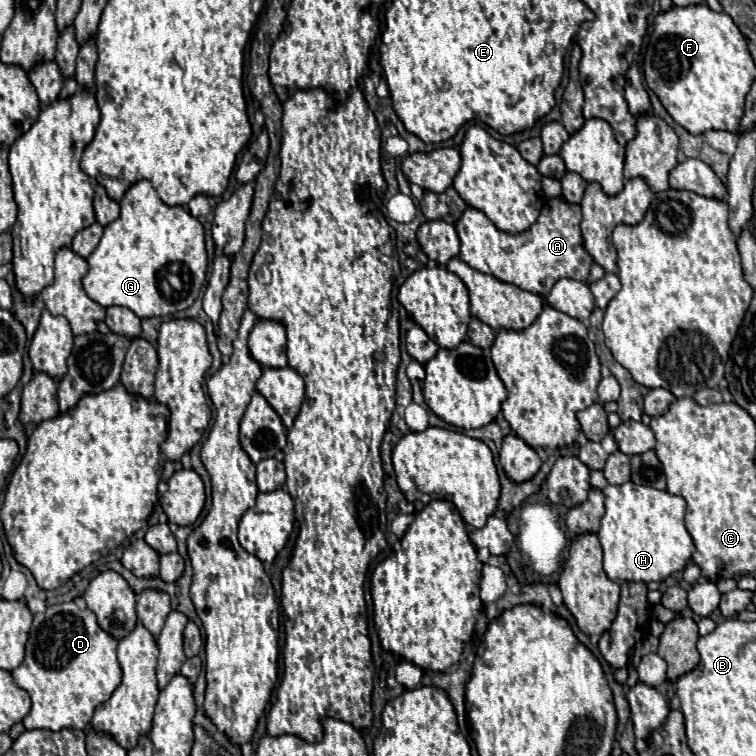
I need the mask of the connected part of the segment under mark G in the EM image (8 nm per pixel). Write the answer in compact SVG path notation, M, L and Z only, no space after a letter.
M137 181L121 199L121 215L105 227L97 249L89 255L89 273L83 277L83 289L101 307L127 307L139 319L169 317L185 311L199 297L207 273L207 251L203 225L183 207L167 207L149 181Z

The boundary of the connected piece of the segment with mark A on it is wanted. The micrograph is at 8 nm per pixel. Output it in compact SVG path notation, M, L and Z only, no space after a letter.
M561 197L547 201L541 209L537 223L519 235L499 231L481 211L467 207L463 217L455 225L461 241L459 259L463 259L475 271L493 275L503 283L511 283L523 291L531 291L545 297L555 285L553 281L559 281L563 277L585 281L589 275L593 259L583 247L579 223L581 207L571 205Z

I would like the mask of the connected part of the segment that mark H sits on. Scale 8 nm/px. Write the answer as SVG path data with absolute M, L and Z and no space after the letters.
M631 481L623 485L607 485L603 489L605 495L605 515L601 519L599 529L599 543L603 547L603 567L611 581L661 581L669 575L685 569L691 553L695 551L693 539L685 529L683 515L685 515L685 499L677 495L669 495L667 491L659 491L653 487L635 485Z

